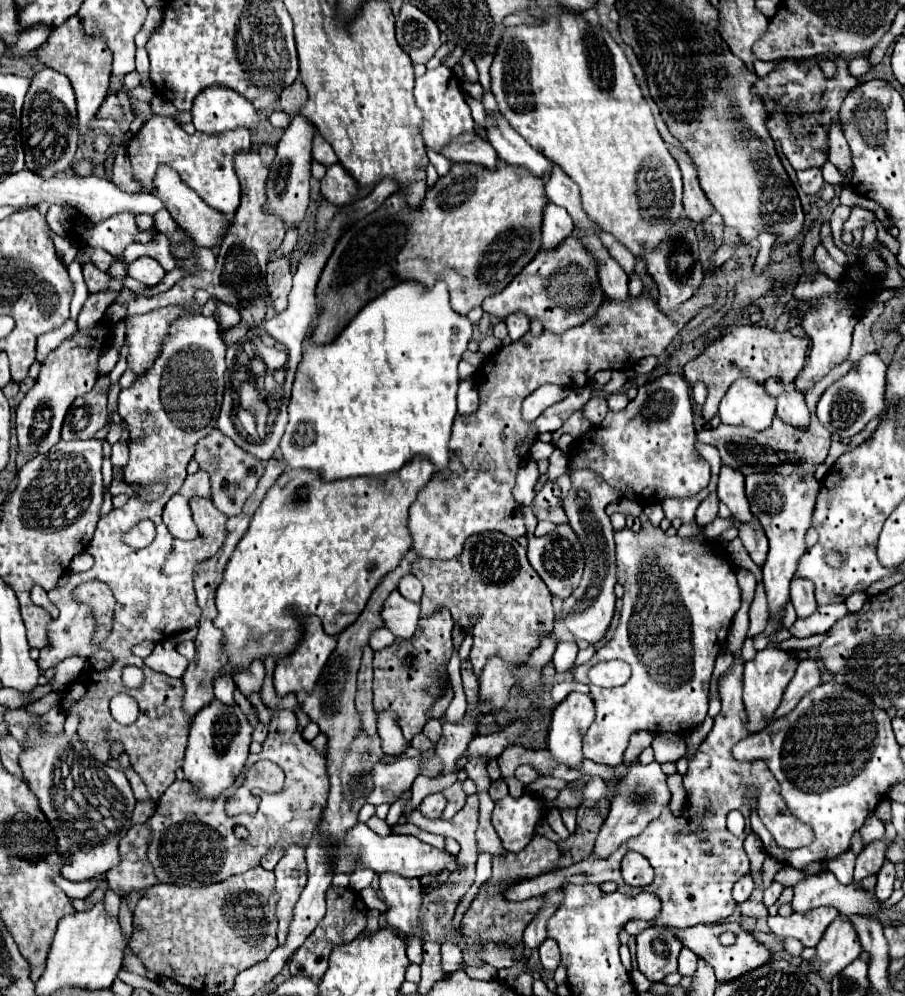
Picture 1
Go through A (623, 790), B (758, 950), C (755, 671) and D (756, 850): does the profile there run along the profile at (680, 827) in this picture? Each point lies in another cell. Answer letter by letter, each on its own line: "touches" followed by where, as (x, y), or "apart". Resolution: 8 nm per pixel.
A: touches (629, 838)
B: touches (699, 924)
C: touches (742, 699)
D: touches (745, 851)

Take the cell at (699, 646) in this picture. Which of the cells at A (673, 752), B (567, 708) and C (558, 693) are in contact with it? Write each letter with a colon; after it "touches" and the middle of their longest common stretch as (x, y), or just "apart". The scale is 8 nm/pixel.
A: touches (669, 732)
B: touches (589, 726)
C: touches (586, 684)

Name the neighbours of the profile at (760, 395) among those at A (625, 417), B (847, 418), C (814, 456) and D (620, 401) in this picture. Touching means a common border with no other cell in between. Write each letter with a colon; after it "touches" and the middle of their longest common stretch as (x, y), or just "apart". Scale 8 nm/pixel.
A: apart
B: apart
C: touches (750, 428)
D: apart

